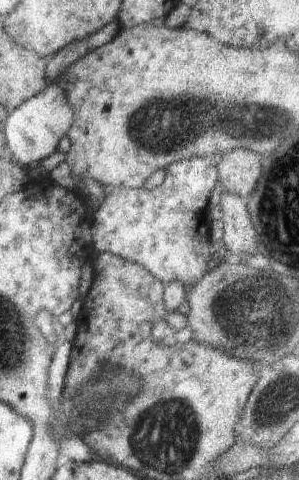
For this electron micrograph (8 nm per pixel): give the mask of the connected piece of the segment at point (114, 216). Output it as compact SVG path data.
M189 157L168 165L166 172L163 183L154 189L123 186L106 189L101 207L93 214L92 243L96 254L113 253L117 257L123 257L125 261L139 263L151 275L161 280L164 286L177 282L182 283L185 290L189 291L208 272L207 263L214 252L210 242L212 219L209 198L218 181L217 169L208 158Z

